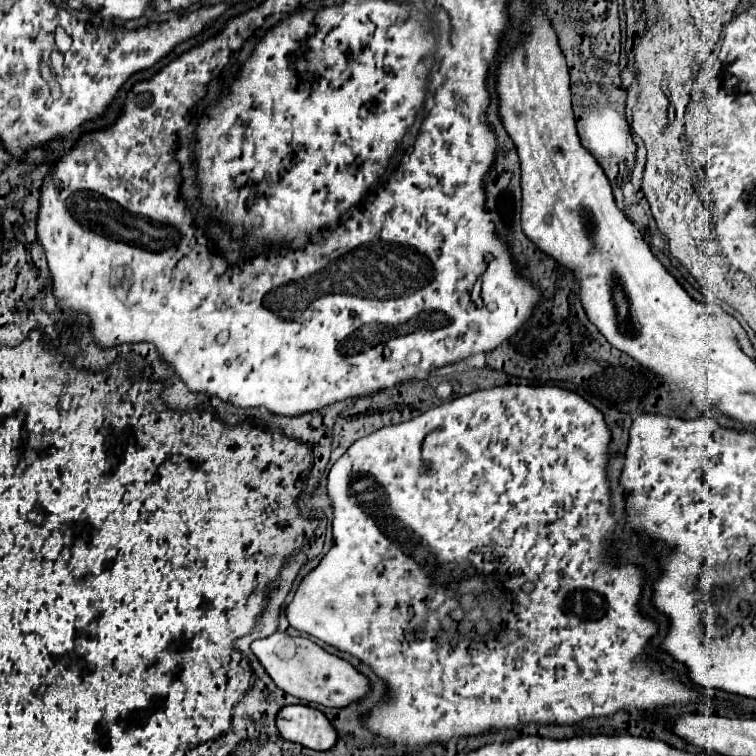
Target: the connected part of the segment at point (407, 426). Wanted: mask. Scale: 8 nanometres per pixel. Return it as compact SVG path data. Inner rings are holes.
M519 384L477 390L431 408L409 422L385 426L365 438L359 438L331 466L327 476L327 492L333 500L333 546L323 556L319 566L305 576L285 614L295 630L323 640L337 650L349 652L387 682L389 696L385 696L385 700L379 702L365 718L365 726L371 732L387 738L399 750L407 752L419 750L431 742L445 744L459 736L481 734L489 728L515 728L525 722L573 724L583 718L607 716L617 710L655 710L673 702L687 704L699 700L699 692L681 684L671 670L643 658L643 648L657 632L655 622L637 612L643 574L637 566L615 566L605 558L605 536L609 536L615 526L615 518L609 510L611 496L607 486L609 442L611 432L603 420L603 414L579 394L557 386ZM494 573L494 584L480 594L461 590L465 578ZM501 590L509 590L513 596L503 602Z

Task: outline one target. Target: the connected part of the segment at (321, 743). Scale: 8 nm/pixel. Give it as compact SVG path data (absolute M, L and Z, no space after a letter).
M305 704L285 706L277 716L277 728L285 740L311 750L331 750L337 742L337 732L327 716Z

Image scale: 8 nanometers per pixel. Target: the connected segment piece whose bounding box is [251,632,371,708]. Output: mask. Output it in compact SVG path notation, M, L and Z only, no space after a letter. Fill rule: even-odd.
M275 632L269 638L255 640L251 644L251 650L281 690L309 704L323 704L327 708L347 708L363 700L371 690L371 682L365 674L353 668L347 660L329 654L309 638L293 638L289 634Z

